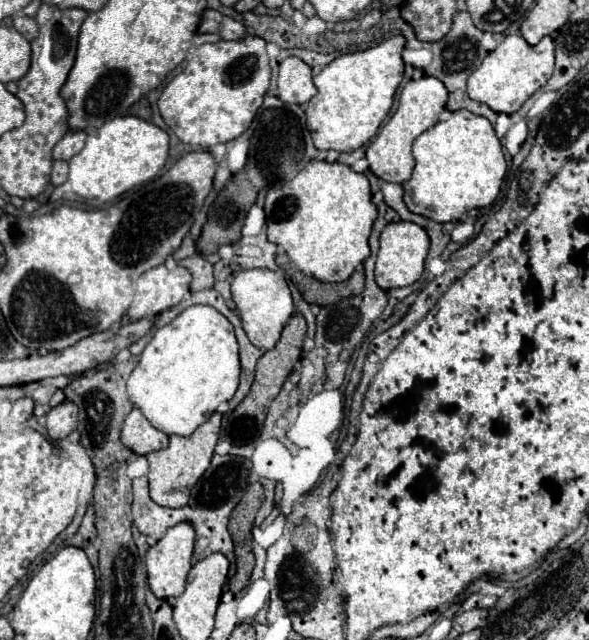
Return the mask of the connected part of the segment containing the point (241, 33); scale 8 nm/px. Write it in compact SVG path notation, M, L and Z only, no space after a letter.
M225 18L221 36L223 36L223 40L241 40L241 38L247 36L247 28L233 18Z

